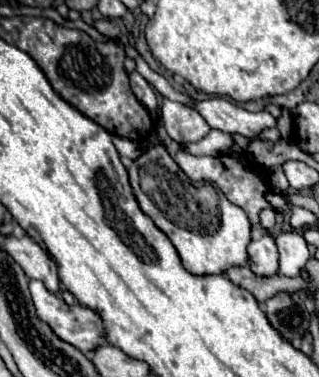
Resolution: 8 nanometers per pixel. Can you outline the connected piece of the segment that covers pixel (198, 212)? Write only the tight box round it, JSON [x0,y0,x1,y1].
[128,139,250,275]

